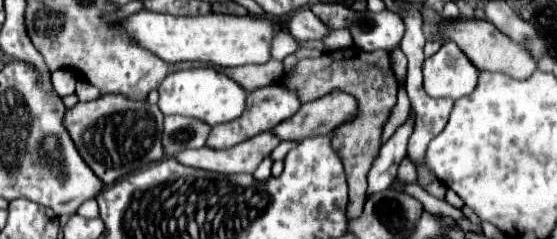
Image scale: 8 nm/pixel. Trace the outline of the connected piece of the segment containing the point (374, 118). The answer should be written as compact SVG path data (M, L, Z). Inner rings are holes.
M344 48L344 50L332 50L324 52L318 58L306 58L300 60L282 80L280 86L286 86L288 90L296 90L296 96L300 102L310 102L314 98L320 98L332 90L348 92L358 102L358 114L350 120L340 124L332 132L332 148L340 156L348 180L350 190L350 202L348 202L348 222L358 218L362 214L364 198L366 198L366 176L372 168L372 162L376 160L380 146L382 146L382 128L390 118L390 112L396 104L396 76L392 72L390 54L388 52L364 52L360 48Z

